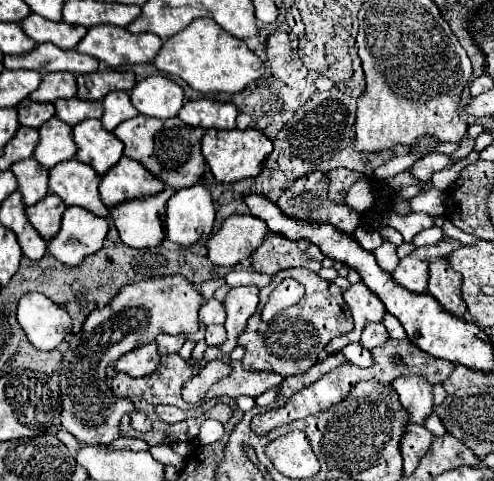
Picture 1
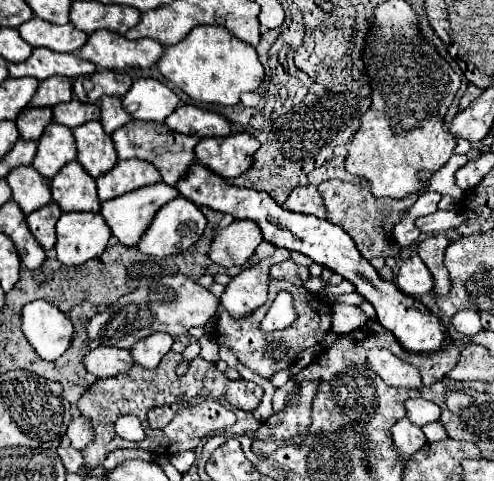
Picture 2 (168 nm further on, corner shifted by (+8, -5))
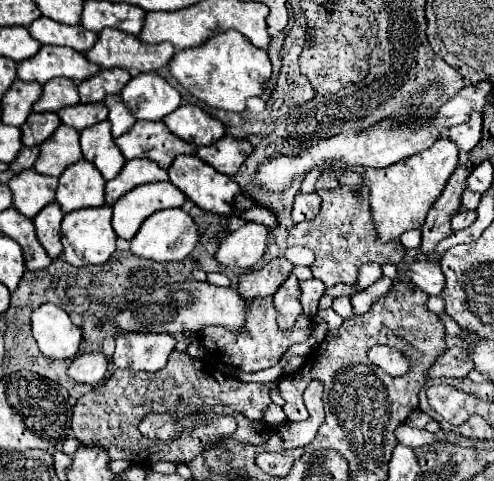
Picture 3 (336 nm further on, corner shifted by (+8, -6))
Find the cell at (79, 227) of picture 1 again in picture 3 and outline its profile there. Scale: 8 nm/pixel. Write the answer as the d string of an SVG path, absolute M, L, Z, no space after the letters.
M84 208L74 210L64 216L62 220L62 246L64 258L72 266L86 266L86 264L104 264L112 252L116 250L116 232L112 228L112 208Z

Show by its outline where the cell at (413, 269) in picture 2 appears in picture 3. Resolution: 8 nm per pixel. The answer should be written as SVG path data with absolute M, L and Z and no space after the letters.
M412 262L408 278L426 294L440 294L444 290L444 274L436 262Z

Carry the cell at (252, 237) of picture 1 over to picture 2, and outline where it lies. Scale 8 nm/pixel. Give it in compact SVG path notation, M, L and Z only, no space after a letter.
M232 221L214 235L208 257L222 267L244 265L260 243L262 231L254 221Z

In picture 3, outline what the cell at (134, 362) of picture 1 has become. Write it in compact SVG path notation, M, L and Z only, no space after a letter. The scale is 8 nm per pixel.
M86 352L72 360L72 364L68 368L68 376L74 382L84 382L84 384L94 386L104 380L106 368L108 368L108 360L106 360L104 352Z

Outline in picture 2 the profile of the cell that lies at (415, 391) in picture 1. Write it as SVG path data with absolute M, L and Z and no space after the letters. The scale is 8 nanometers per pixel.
M408 417L400 419L392 427L392 439L394 439L394 445L396 445L398 453L404 459L410 459L426 443L426 437L424 437L422 429L418 425L414 425Z

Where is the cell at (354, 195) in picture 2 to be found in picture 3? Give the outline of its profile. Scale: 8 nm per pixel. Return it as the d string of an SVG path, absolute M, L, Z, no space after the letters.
M340 186L336 190L318 190L318 196L322 198L320 214L310 222L296 224L288 236L288 246L306 246L314 250L316 262L310 266L314 278L320 278L330 288L338 282L354 284L362 264L400 264L400 260L404 258L404 248L382 244L376 238L370 216L368 186Z

